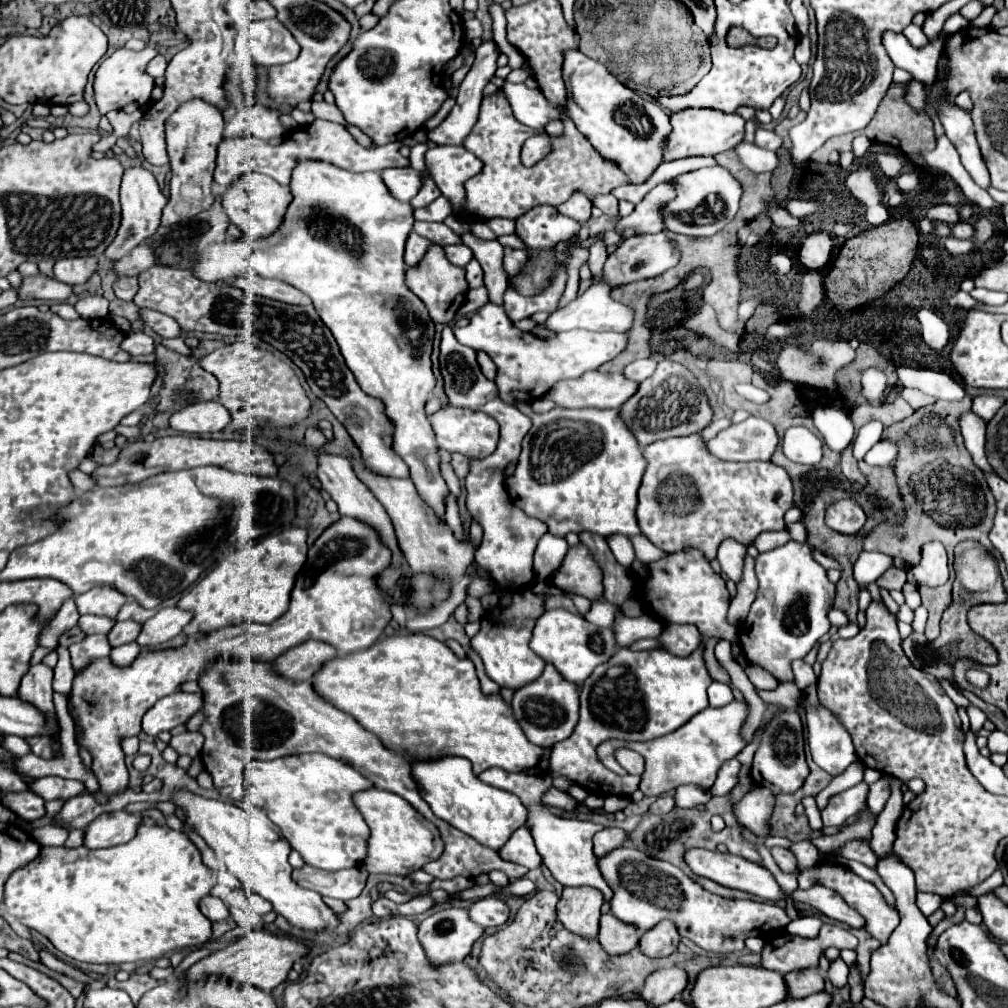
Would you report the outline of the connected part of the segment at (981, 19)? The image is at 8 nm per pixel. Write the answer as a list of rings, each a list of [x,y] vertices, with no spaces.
[[[989,6],[986,9],[984,9],[984,11],[976,19],[970,22],[970,26],[978,28],[989,27],[996,13],[996,8],[994,6]]]

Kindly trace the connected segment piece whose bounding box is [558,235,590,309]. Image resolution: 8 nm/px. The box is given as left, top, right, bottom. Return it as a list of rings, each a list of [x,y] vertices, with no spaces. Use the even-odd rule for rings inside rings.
[[[572,235],[572,239],[570,239],[570,243],[568,243],[568,247],[566,247],[566,253],[568,253],[568,257],[566,257],[564,265],[566,265],[566,275],[568,275],[568,279],[566,279],[566,289],[564,289],[564,293],[562,293],[562,299],[560,299],[560,303],[558,303],[558,309],[566,307],[566,305],[568,305],[570,301],[574,301],[574,297],[578,295],[580,267],[588,261],[588,255],[590,255],[588,249],[582,247],[582,241],[580,241],[578,235]]]

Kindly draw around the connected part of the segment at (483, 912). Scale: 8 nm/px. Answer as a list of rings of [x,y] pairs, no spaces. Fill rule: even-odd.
[[[498,895],[484,897],[470,907],[470,917],[482,927],[500,927],[510,917],[510,907]]]

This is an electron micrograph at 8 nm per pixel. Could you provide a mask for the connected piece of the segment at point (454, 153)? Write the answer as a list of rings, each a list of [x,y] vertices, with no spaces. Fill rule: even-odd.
[[[436,145],[426,153],[426,169],[442,195],[452,203],[454,215],[460,215],[464,203],[464,181],[482,171],[482,161],[464,147]]]

